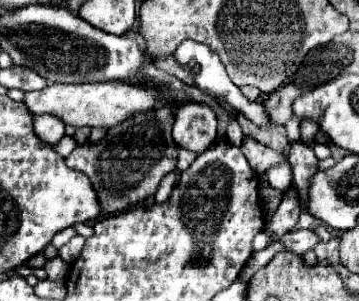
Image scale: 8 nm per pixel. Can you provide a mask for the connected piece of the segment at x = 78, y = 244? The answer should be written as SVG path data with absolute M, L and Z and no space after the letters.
M74 236L66 246L60 248L60 258L66 262L66 264L72 264L74 260L78 260L80 252L82 252L82 246L84 246L84 238L82 236Z

